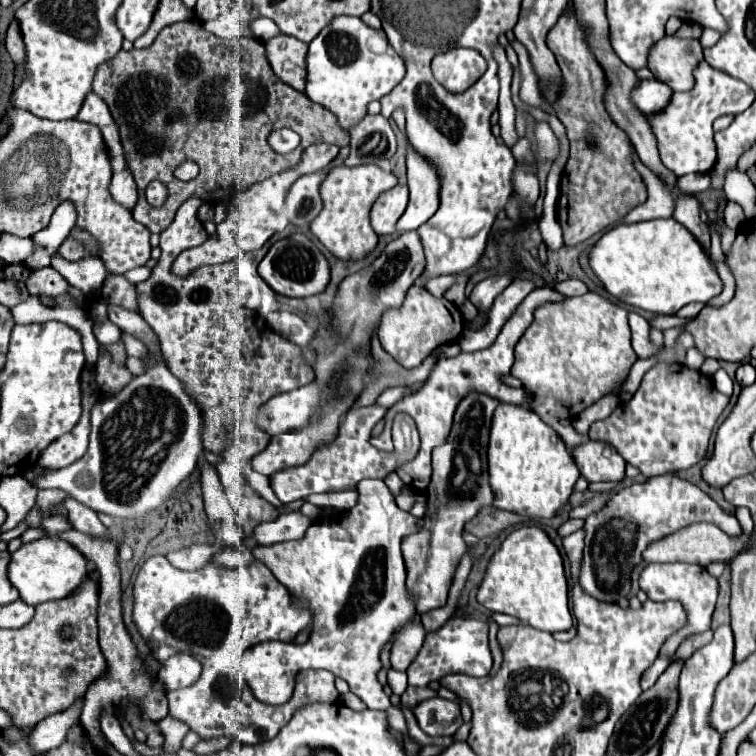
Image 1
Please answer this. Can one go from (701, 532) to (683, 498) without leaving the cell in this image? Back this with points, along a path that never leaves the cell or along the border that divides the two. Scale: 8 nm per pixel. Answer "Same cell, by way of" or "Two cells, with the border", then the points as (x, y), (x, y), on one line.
Two cells, with the border (647, 547), (653, 541), (663, 540), (663, 537), (675, 533), (676, 530), (700, 522), (712, 523), (732, 538), (740, 537), (742, 534)

